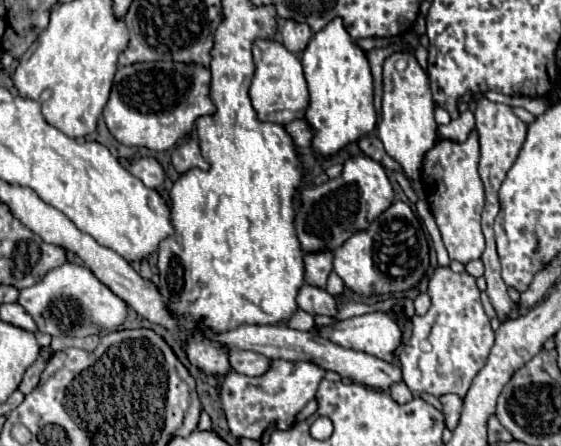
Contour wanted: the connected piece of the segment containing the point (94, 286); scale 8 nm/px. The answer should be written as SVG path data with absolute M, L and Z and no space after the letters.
M66 262L66 264L50 270L50 274L46 274L34 286L22 290L18 296L18 304L34 318L34 322L38 324L38 330L48 332L52 336L56 336L56 332L50 332L52 314L48 314L48 310L50 310L48 306L54 306L56 300L76 302L84 310L84 320L94 324L98 330L116 330L126 320L126 314L128 314L128 306L124 300L120 300L108 286L104 286L88 268L84 268L80 264L72 264L72 262Z

